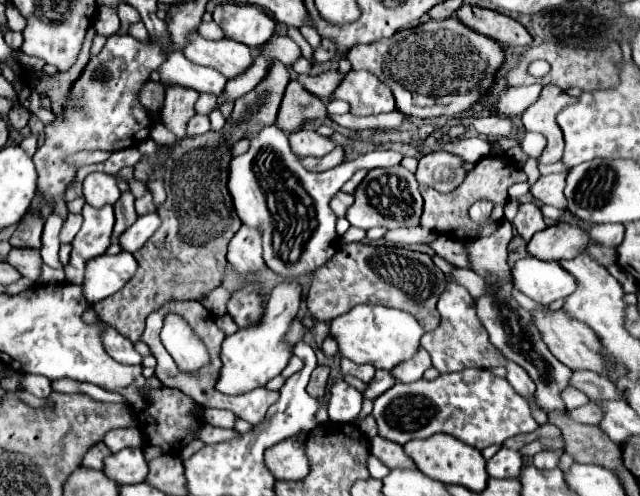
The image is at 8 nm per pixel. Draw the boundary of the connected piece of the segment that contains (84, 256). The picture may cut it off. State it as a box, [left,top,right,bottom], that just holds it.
[64,203,114,283]

